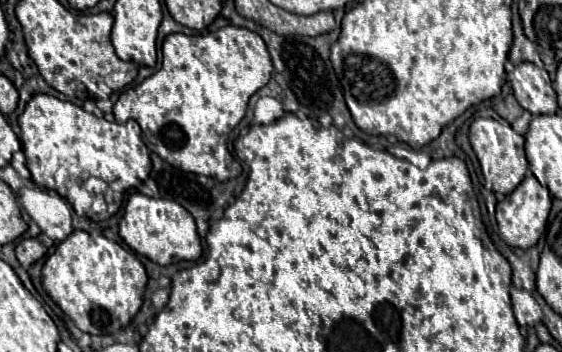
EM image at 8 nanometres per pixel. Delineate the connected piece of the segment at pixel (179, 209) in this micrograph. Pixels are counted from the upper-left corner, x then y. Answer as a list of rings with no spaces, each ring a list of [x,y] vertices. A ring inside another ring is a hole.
[[[132,193],[120,219],[120,237],[138,255],[148,257],[158,265],[170,265],[176,261],[196,261],[202,255],[202,243],[196,231],[194,217],[176,201],[152,199],[142,193]]]

